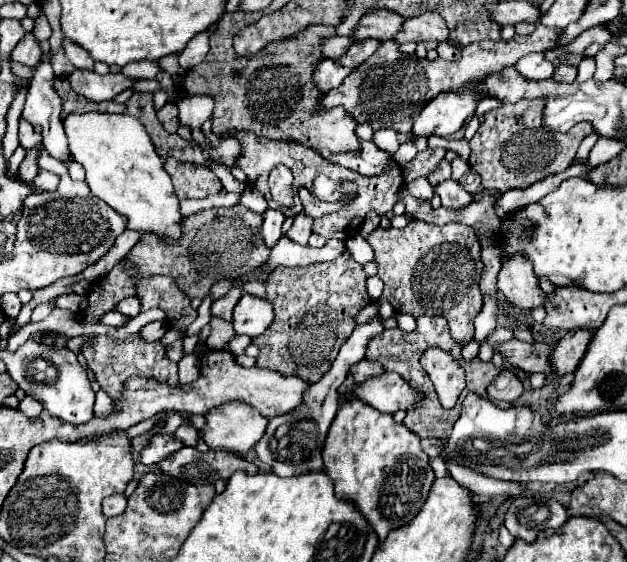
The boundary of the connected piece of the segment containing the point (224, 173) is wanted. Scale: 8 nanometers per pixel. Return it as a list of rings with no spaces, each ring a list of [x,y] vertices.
[[[212,162],[209,169],[219,178],[227,192],[242,193],[245,190],[246,184],[235,179],[227,166]]]

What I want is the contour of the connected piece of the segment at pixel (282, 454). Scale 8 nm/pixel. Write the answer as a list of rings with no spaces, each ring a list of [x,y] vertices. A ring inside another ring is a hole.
[[[375,316],[365,324],[355,326],[353,334],[349,336],[349,340],[341,346],[333,366],[329,368],[329,372],[317,380],[317,384],[311,384],[309,394],[305,394],[305,406],[283,414],[281,418],[273,418],[269,420],[267,432],[261,438],[261,442],[257,442],[255,452],[259,456],[261,462],[265,462],[267,466],[271,466],[271,470],[277,476],[299,476],[299,474],[307,474],[307,472],[321,472],[323,470],[323,458],[321,458],[321,450],[323,450],[323,442],[327,438],[327,430],[339,410],[337,404],[337,392],[339,386],[345,382],[349,370],[365,356],[365,348],[367,342],[373,336],[379,336],[383,332],[383,318]]]

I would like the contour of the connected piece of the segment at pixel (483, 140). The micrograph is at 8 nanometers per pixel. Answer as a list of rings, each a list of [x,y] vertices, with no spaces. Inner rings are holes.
[[[543,98],[519,100],[517,104],[503,104],[483,116],[475,136],[469,140],[469,166],[483,178],[483,188],[507,192],[511,188],[527,188],[549,174],[563,172],[571,166],[581,140],[591,134],[589,122],[579,122],[569,132],[559,134],[543,126]]]

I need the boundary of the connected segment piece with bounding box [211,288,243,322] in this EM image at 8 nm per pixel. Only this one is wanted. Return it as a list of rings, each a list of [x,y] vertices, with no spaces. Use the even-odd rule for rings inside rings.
[[[233,288],[233,290],[229,290],[223,298],[215,300],[215,302],[211,304],[211,314],[213,314],[213,316],[219,316],[219,318],[223,318],[223,320],[227,320],[227,322],[231,322],[233,306],[235,306],[237,300],[241,298],[241,294],[243,294],[241,288]]]

